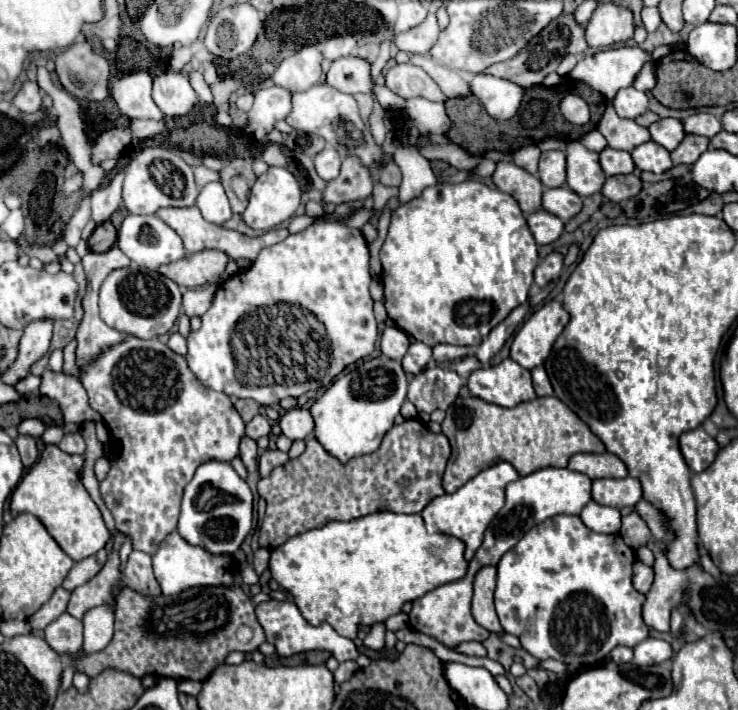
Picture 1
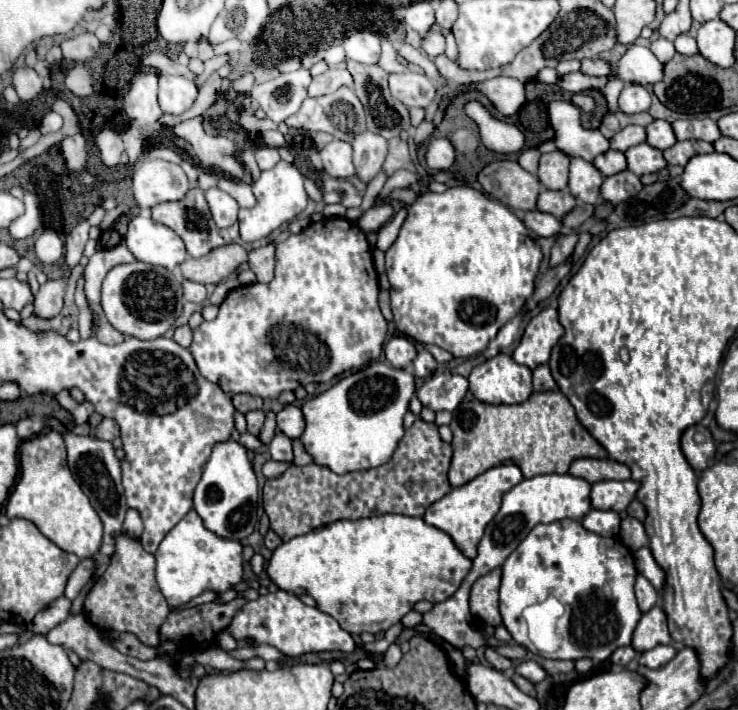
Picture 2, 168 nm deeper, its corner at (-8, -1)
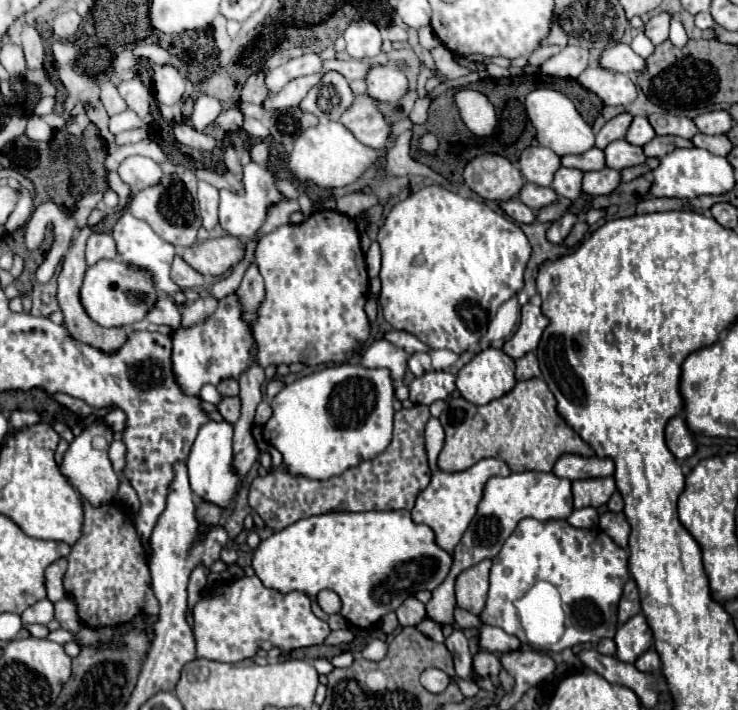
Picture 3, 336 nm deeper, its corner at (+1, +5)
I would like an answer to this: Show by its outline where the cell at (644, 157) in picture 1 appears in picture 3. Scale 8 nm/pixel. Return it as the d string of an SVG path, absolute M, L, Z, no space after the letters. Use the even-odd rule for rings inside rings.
M625 139L613 141L611 145L607 145L603 149L603 153L605 153L605 165L611 169L617 169L617 171L641 165L645 161L643 149L627 143Z

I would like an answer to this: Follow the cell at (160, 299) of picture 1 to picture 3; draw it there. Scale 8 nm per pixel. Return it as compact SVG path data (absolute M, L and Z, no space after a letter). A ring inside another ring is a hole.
M99 261L85 271L81 285L81 305L85 313L103 327L127 327L141 321L145 313L155 305L157 291L153 287L153 277L143 271L129 267L121 261Z

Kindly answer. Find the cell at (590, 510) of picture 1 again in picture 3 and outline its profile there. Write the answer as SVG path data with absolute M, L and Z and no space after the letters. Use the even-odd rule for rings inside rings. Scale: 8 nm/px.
M585 507L585 509L575 509L569 517L567 517L567 523L569 525L575 525L575 527L583 527L583 529L593 529L597 527L597 521L599 521L599 515L593 507Z

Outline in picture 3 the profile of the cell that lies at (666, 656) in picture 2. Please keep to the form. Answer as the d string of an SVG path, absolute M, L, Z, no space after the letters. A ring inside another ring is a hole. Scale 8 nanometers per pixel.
M649 649L647 653L643 653L643 655L637 659L635 667L637 667L639 671L643 671L643 673L659 673L659 671L661 671L661 661L659 661L657 651L655 651L655 649Z

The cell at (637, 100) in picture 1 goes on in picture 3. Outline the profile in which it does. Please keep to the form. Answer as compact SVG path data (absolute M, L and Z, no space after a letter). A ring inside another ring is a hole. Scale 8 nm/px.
M587 67L577 81L587 91L593 91L603 105L627 105L637 97L637 87L625 73L615 73L603 67Z

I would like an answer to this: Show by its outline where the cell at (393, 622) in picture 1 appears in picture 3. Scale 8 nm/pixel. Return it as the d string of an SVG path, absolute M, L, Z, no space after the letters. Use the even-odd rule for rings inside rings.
M407 597L395 613L397 613L397 619L403 627L419 625L425 619L425 605L417 597Z

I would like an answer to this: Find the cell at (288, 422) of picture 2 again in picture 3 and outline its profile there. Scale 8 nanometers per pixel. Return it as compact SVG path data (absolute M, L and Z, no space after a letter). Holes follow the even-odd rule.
M261 401L257 405L257 411L255 411L255 425L265 425L271 417L271 407L269 407L269 401Z

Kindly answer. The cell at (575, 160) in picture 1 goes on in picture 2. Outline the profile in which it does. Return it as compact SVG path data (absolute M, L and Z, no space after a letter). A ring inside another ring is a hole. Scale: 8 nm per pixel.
M572 157L572 165L570 165L570 193L584 203L592 203L596 205L598 197L600 197L600 187L604 183L604 175L600 175L600 171L596 169L594 163L584 161L584 159L576 159Z

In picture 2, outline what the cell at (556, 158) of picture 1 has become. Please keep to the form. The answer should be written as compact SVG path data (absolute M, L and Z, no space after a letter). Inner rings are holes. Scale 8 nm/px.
M556 149L540 157L538 179L546 189L562 191L568 187L568 167L570 167L570 157Z

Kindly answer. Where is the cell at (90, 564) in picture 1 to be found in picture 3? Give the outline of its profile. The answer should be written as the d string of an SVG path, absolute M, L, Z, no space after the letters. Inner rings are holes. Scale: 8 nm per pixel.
M57 559L45 569L45 589L47 589L47 599L51 603L57 603L59 599L65 597L65 591L63 591L65 567L67 567L67 561L65 559Z

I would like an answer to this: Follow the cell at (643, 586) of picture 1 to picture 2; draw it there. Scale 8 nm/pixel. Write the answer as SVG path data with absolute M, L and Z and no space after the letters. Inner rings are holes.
M638 575L638 579L636 579L636 599L638 599L638 605L640 605L642 613L652 609L658 601L656 589L652 587L652 583L644 575Z

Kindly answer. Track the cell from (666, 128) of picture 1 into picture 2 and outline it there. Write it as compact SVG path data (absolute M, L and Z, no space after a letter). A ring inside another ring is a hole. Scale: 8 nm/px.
M654 121L646 127L646 133L648 133L648 143L656 149L668 149L676 143L676 135L672 131L672 125L668 121Z

